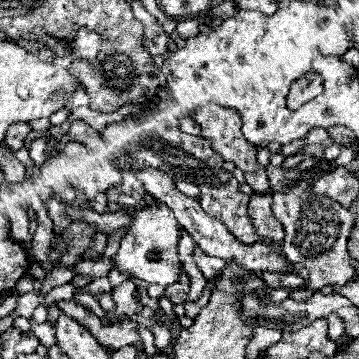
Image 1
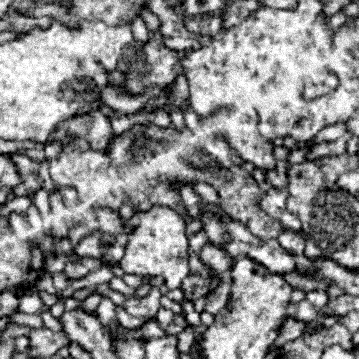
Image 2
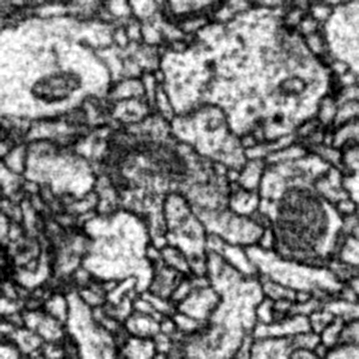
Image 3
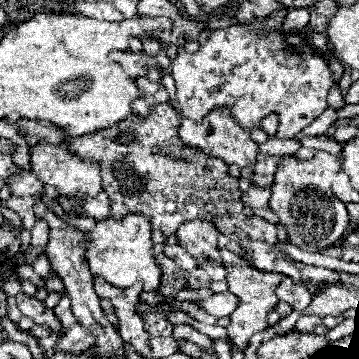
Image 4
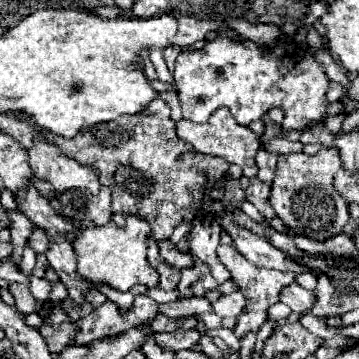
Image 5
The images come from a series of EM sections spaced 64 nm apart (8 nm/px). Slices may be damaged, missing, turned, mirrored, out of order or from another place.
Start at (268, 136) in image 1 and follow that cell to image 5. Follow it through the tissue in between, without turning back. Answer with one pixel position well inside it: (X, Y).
(249, 80)

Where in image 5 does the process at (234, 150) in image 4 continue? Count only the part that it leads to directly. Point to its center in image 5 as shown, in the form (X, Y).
(222, 137)

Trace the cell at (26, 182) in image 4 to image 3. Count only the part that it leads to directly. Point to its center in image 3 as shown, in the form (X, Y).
(11, 183)

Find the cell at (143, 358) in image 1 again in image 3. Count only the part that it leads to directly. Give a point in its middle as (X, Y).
(139, 351)

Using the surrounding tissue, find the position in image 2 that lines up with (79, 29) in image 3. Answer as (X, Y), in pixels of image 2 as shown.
(102, 31)

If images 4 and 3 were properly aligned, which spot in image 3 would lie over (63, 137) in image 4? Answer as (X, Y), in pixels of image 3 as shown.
(52, 136)

